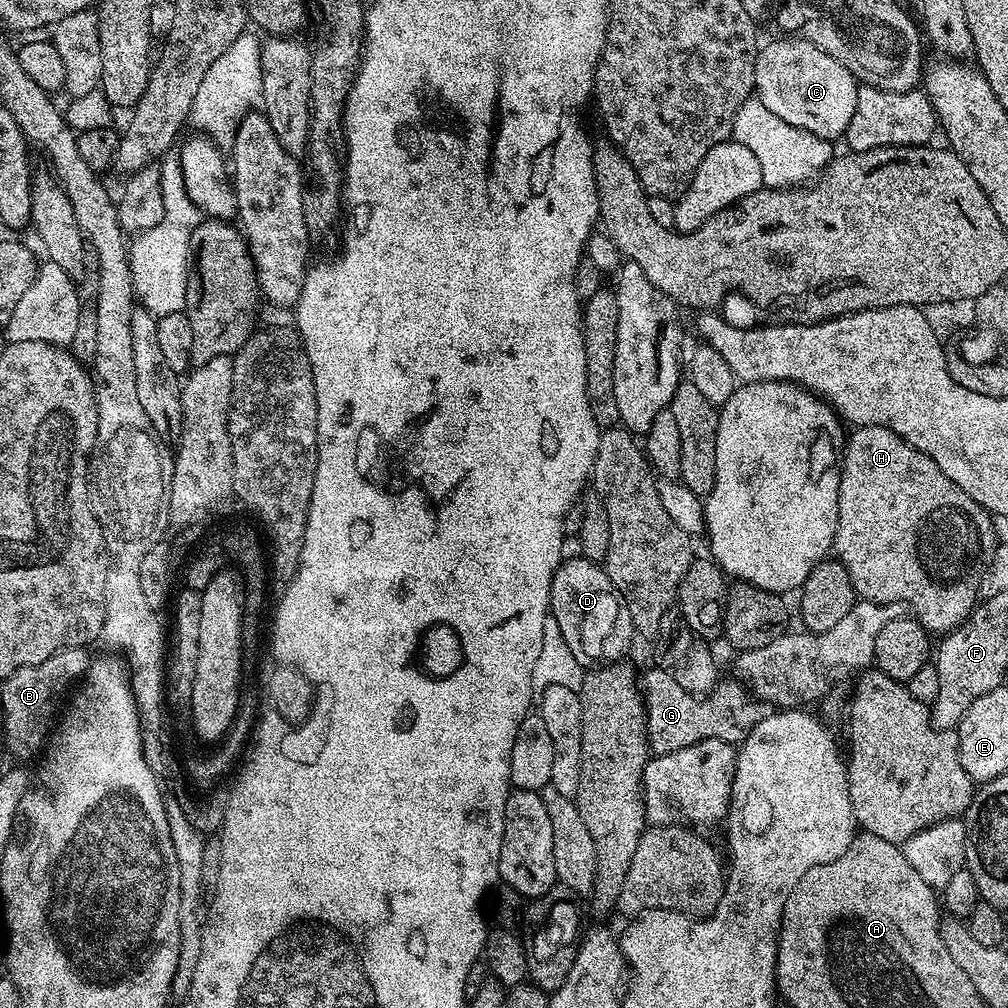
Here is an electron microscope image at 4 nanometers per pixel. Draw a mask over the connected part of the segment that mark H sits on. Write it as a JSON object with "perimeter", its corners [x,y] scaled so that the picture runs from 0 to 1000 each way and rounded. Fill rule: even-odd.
{"perimeter":[[[849,423],[840,430],[835,459],[833,460],[833,481],[831,482],[831,518],[829,519],[829,535],[827,548],[833,559],[839,562],[839,565],[845,573],[845,580],[850,592],[855,595],[872,595],[878,599],[899,599],[907,608],[908,614],[922,629],[939,629],[944,624],[955,619],[969,602],[970,579],[966,574],[960,575],[960,566],[968,560],[968,555],[989,539],[988,528],[984,525],[985,513],[958,486],[954,486],[935,466],[931,466],[929,459],[919,450],[915,450],[907,442],[903,442],[891,431],[887,431],[882,425],[875,423]]]}

